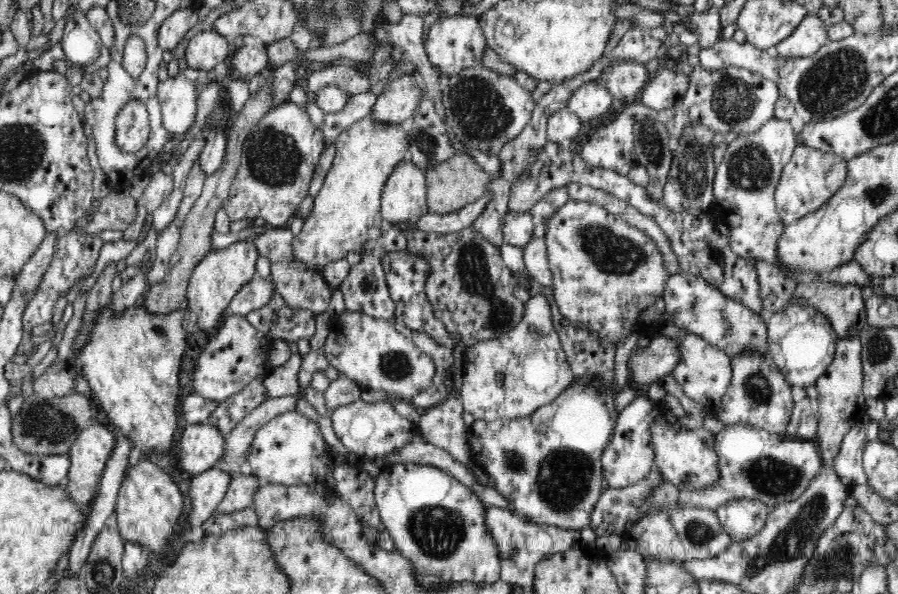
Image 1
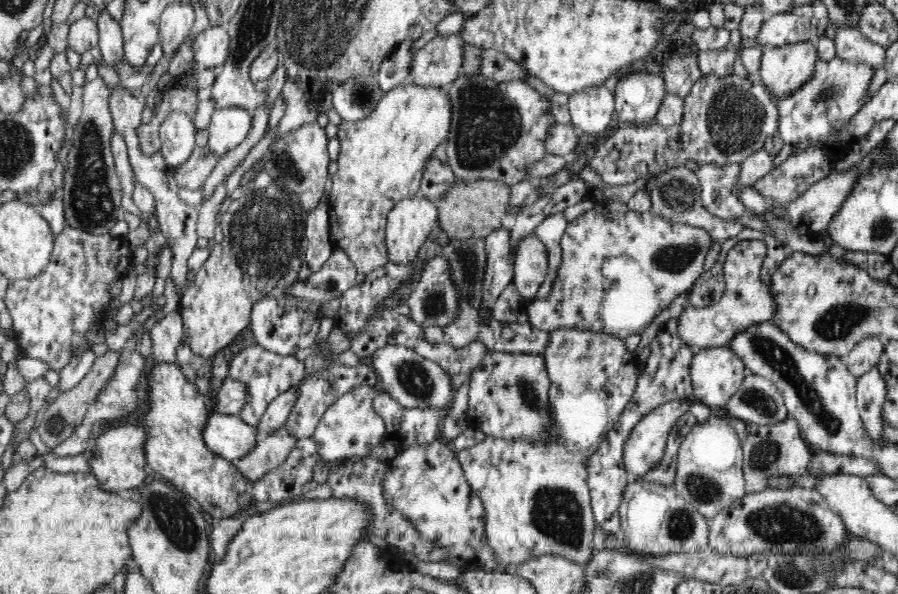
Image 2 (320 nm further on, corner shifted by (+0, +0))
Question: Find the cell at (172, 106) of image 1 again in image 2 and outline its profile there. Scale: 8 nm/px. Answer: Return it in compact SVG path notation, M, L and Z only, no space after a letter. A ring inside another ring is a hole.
M174 111L162 122L159 128L161 148L159 154L164 157L169 168L178 168L190 158L195 148L192 119L184 111Z

